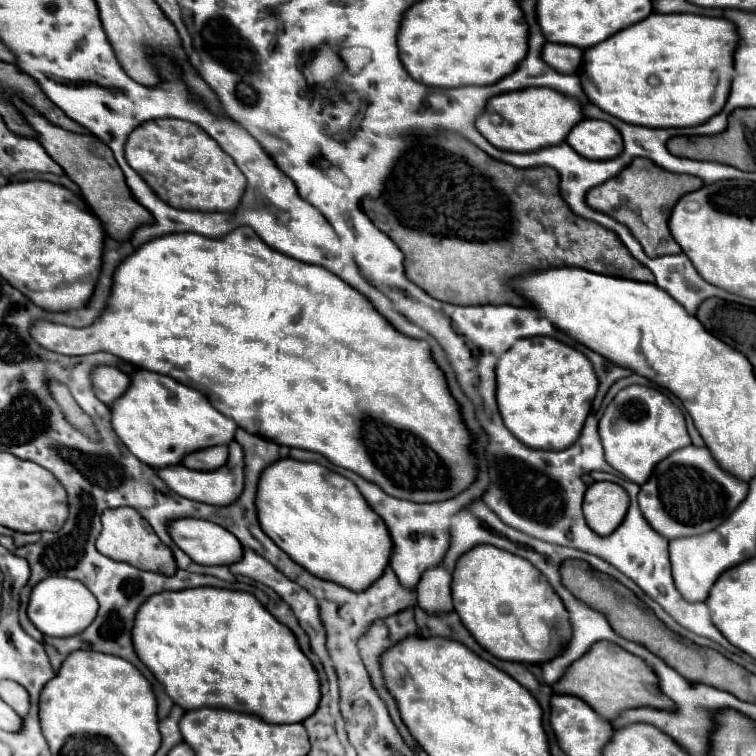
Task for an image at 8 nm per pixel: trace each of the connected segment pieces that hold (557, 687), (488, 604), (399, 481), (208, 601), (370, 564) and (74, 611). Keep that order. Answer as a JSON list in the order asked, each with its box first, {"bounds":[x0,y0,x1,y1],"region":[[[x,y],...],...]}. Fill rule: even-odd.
[{"bounds":[552,641,674,721],"region":[[[610,641],[594,643],[586,655],[576,659],[564,675],[552,685],[554,693],[568,693],[584,703],[588,703],[598,715],[612,721],[620,711],[634,707],[654,707],[654,709],[674,709],[674,703],[658,689],[658,679],[652,669],[636,655],[624,651]]]},{"bounds":[452,545,570,665],"region":[[[482,545],[474,547],[474,551],[466,551],[466,555],[458,559],[452,575],[454,611],[462,619],[462,625],[474,635],[474,639],[478,639],[478,643],[494,657],[538,665],[542,661],[550,661],[550,657],[556,657],[564,649],[564,643],[570,639],[568,613],[546,577],[526,559],[520,559],[494,545]]]},{"bounds":[54,227,476,503],"region":[[[238,227],[236,231],[228,233],[228,237],[222,239],[208,239],[196,233],[170,233],[140,245],[116,267],[110,303],[106,303],[106,311],[102,311],[98,321],[90,327],[70,331],[70,335],[62,335],[62,343],[56,345],[58,349],[54,353],[62,351],[62,355],[86,355],[94,351],[108,351],[124,361],[140,365],[142,369],[178,379],[180,383],[186,383],[198,389],[202,395],[206,395],[212,407],[222,411],[222,415],[234,419],[236,425],[242,427],[244,431],[254,433],[258,437],[266,437],[278,445],[322,453],[330,463],[358,473],[360,477],[376,483],[378,487],[382,487],[382,491],[398,499],[414,503],[444,501],[458,495],[476,477],[476,459],[470,455],[468,449],[468,445],[472,443],[470,433],[460,419],[458,403],[452,399],[442,371],[432,361],[428,343],[402,337],[402,333],[398,333],[348,283],[344,283],[334,273],[318,265],[306,265],[302,261],[296,261],[288,255],[270,249],[250,227]]]},{"bounds":[134,587,320,723],"region":[[[196,587],[150,595],[134,619],[134,651],[164,685],[166,695],[186,711],[220,707],[252,711],[266,723],[300,723],[314,713],[320,701],[318,673],[300,651],[292,631],[278,623],[254,595],[244,591]]]},{"bounds":[256,457,392,591],"region":[[[292,457],[274,461],[266,471],[262,471],[258,481],[258,495],[256,495],[256,511],[260,527],[266,535],[282,549],[290,559],[298,565],[306,567],[312,575],[320,579],[334,581],[342,587],[352,591],[364,591],[382,575],[384,567],[388,565],[392,543],[384,521],[368,507],[364,497],[360,495],[354,483],[320,463],[306,463],[296,461]]]},{"bounds":[26,577,98,637],"region":[[[46,577],[42,583],[36,583],[32,587],[26,609],[34,627],[50,637],[72,637],[82,633],[96,617],[96,611],[98,611],[96,597],[86,589],[86,585],[68,577]]]}]

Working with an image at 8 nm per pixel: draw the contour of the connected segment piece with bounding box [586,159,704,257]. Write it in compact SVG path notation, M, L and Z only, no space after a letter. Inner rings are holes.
M634 159L620 175L594 187L586 195L586 203L592 209L602 211L602 213L614 217L616 221L624 223L632 231L632 235L640 241L646 255L650 255L650 257L672 255L672 253L680 253L682 249L670 235L670 229L668 229L670 213L682 195L696 191L702 185L704 185L704 181L694 175L670 173L670 171L658 167L656 163L652 163L650 159Z

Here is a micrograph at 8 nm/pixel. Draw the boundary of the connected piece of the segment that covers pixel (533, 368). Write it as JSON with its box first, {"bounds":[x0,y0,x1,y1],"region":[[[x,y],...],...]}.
{"bounds":[496,337,596,449],"region":[[[550,337],[518,339],[496,365],[496,401],[504,425],[532,449],[570,447],[582,431],[596,389],[592,363],[580,351]]]}

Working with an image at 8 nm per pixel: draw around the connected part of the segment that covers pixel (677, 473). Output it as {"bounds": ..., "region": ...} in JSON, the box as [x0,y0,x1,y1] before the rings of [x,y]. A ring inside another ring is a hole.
{"bounds":[638,445,748,539],"region":[[[688,445],[660,461],[652,477],[640,487],[638,505],[644,519],[666,539],[690,537],[718,527],[746,497],[748,483],[724,471],[708,447]]]}

